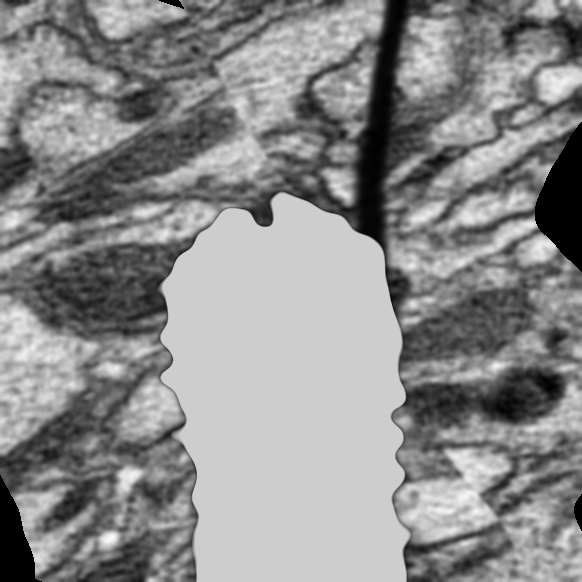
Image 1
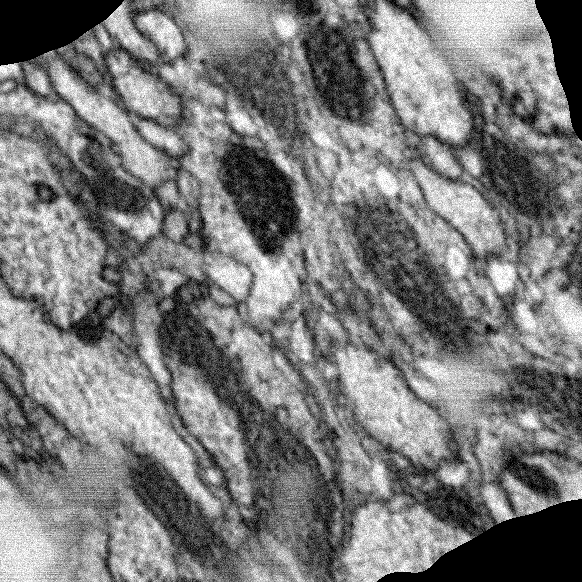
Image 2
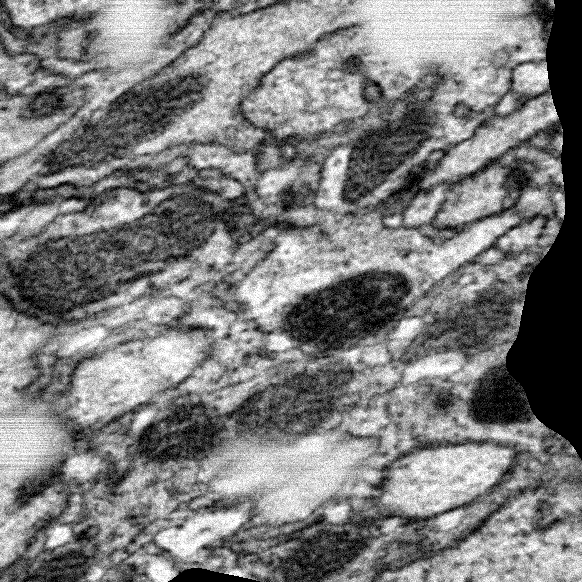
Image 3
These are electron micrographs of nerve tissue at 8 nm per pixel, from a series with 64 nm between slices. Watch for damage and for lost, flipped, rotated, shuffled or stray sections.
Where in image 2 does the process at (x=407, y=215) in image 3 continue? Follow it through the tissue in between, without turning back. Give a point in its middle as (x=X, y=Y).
(x=172, y=142)

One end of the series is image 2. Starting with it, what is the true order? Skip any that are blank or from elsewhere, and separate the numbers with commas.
2, 1, 3

